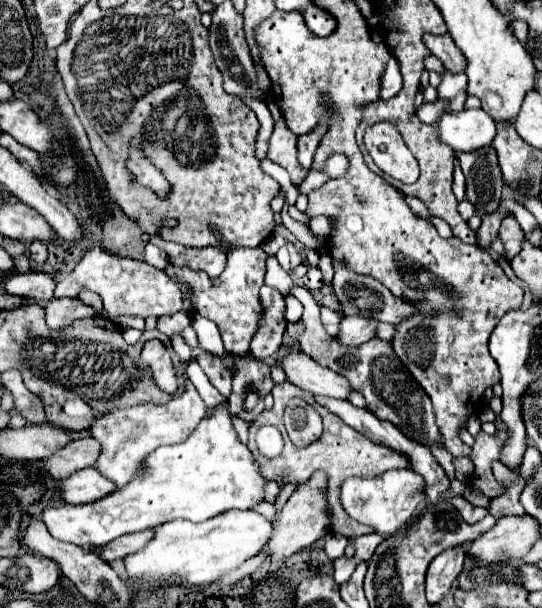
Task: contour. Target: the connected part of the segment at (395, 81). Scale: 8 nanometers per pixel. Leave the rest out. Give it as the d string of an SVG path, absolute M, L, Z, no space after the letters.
M392 57L386 65L382 81L380 81L380 99L390 99L390 97L397 95L398 91L402 89L402 82L402 74L398 69L398 63Z

